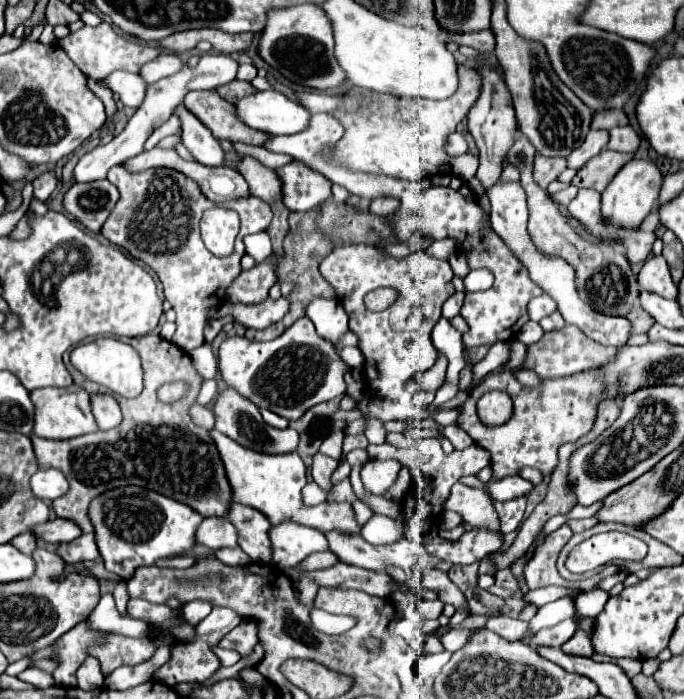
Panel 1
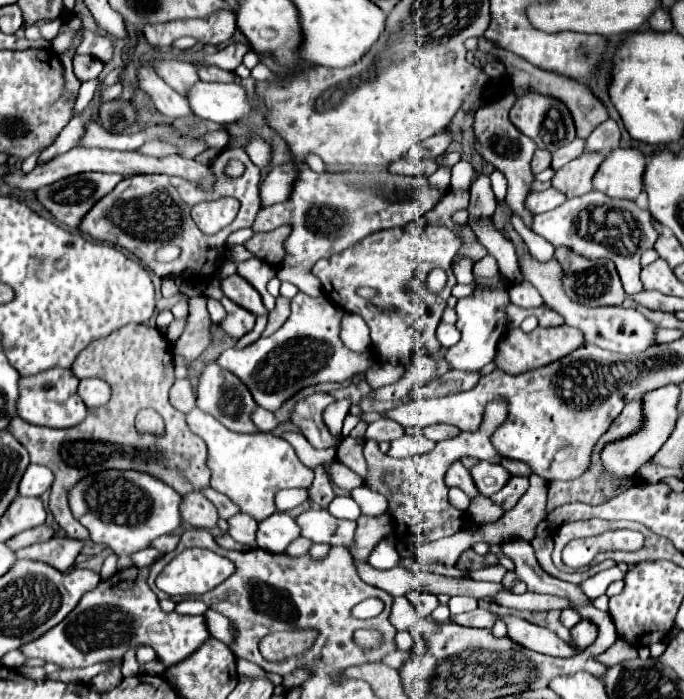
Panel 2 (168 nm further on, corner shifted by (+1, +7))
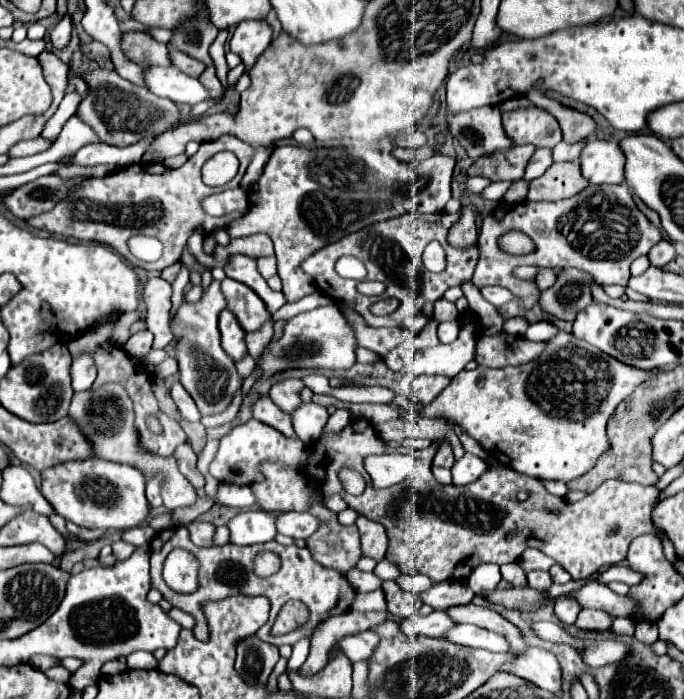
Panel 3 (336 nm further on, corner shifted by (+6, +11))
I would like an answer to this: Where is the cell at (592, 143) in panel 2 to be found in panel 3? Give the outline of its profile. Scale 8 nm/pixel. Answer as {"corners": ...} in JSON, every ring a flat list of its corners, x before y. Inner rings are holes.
{"corners":[[591,138,587,140,579,140,579,142,559,142,555,148,553,148,553,160,555,162,565,162,565,160,577,160,579,158,579,152,583,150,583,144,587,144]]}

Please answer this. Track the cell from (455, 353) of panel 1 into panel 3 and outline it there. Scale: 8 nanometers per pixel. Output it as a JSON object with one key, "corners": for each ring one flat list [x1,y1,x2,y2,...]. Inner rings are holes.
{"corners":[[457,320,439,324,439,330,437,330,439,342,443,342,443,344,449,344,449,342,457,340,457,334,459,334,459,322,457,322]]}

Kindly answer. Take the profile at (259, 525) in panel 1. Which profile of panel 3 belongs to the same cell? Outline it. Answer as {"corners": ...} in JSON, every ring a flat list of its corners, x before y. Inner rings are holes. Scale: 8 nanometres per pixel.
{"corners":[[189,442,187,444,181,444,177,450,175,450,175,456,179,458,179,470,194,486,194,488,204,488,205,478,197,469,197,455]]}

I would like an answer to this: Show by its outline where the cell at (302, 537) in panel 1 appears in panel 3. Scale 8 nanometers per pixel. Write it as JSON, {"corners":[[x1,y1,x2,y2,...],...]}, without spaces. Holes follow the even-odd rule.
{"corners":[[249,510,237,514,229,524,231,542,239,546,251,546,275,540,275,514,267,510]]}

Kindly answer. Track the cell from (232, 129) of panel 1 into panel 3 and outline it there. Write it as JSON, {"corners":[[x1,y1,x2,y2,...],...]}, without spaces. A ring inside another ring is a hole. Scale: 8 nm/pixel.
{"corners":[[143,32,123,34,123,50,127,56,143,68,149,66,171,66,169,50,165,44,157,42,153,36]]}

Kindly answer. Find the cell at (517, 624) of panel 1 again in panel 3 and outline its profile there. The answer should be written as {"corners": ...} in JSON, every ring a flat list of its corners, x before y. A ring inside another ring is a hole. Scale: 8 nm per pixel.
{"corners":[[435,610,429,616,411,616,401,624,409,636,443,636,443,632,449,632,451,626,457,624,447,616,447,612,441,610]]}

